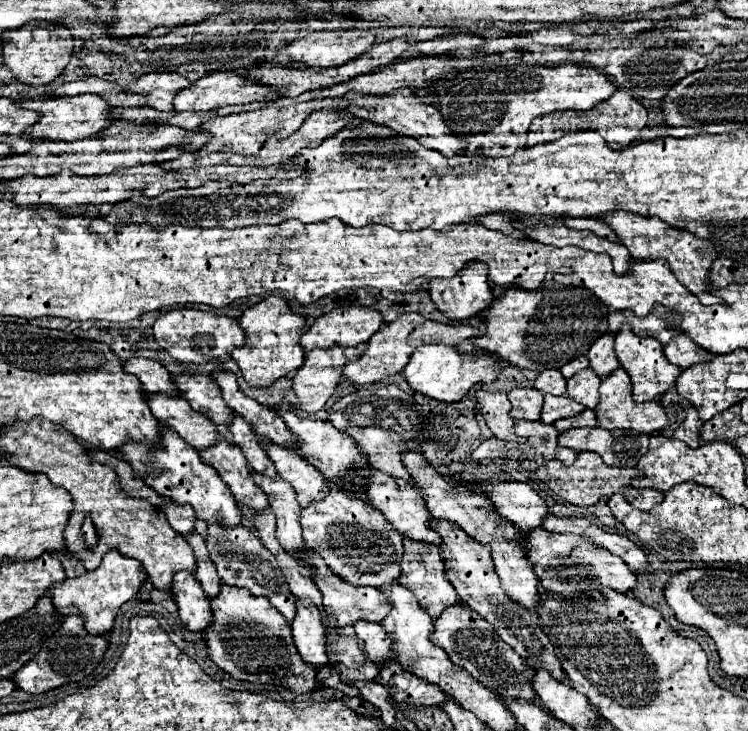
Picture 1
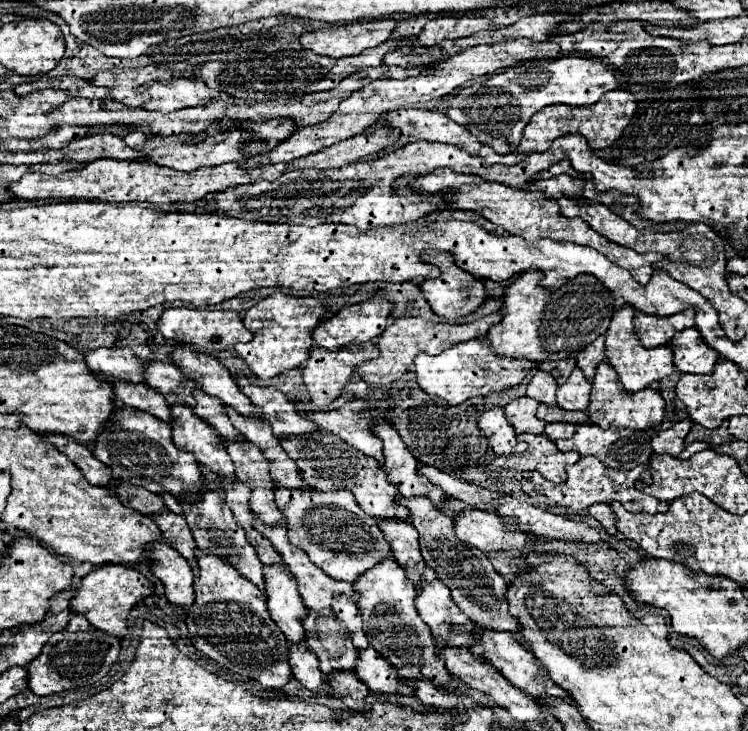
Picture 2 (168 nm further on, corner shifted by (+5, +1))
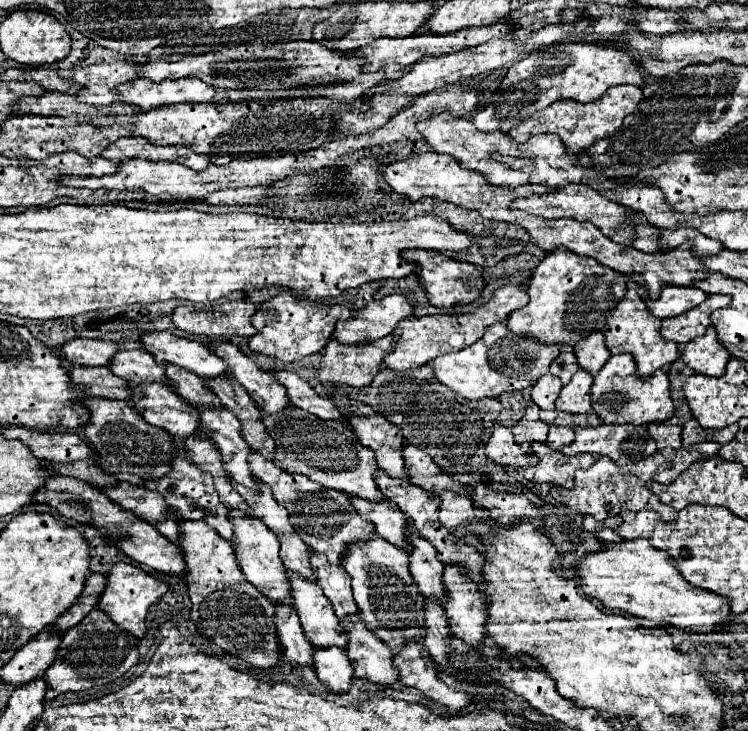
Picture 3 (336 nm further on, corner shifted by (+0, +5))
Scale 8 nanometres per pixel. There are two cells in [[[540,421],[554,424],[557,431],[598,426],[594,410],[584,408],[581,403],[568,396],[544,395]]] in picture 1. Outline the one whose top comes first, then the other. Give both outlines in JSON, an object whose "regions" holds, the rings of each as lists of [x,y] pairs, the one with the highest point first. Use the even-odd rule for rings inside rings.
{"regions":[[[[546,394],[540,413],[540,421],[546,424],[554,424],[559,419],[577,415],[581,411],[584,411],[584,407],[575,399],[570,399],[568,396]]],[[[584,408],[584,411],[577,413],[577,415],[559,419],[554,423],[554,427],[557,428],[557,431],[559,432],[563,432],[568,429],[593,428],[596,426],[598,426],[598,422],[595,412],[594,410],[587,408]]]]}

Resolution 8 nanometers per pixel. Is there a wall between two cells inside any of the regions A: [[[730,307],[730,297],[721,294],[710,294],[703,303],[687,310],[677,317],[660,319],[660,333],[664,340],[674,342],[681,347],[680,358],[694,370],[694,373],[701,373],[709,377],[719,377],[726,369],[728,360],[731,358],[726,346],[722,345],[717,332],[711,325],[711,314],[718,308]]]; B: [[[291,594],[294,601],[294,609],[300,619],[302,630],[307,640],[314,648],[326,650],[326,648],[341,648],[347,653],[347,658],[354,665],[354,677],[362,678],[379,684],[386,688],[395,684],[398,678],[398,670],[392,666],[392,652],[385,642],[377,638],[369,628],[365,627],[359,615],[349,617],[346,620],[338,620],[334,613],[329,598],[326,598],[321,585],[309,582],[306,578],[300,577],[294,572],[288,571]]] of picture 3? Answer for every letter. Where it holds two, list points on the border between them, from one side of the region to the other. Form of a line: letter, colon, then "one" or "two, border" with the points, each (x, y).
A: two, border (710, 324), (702, 334), (680, 346)
B: two, border (339, 620), (337, 626), (346, 633), (347, 637), (346, 650)

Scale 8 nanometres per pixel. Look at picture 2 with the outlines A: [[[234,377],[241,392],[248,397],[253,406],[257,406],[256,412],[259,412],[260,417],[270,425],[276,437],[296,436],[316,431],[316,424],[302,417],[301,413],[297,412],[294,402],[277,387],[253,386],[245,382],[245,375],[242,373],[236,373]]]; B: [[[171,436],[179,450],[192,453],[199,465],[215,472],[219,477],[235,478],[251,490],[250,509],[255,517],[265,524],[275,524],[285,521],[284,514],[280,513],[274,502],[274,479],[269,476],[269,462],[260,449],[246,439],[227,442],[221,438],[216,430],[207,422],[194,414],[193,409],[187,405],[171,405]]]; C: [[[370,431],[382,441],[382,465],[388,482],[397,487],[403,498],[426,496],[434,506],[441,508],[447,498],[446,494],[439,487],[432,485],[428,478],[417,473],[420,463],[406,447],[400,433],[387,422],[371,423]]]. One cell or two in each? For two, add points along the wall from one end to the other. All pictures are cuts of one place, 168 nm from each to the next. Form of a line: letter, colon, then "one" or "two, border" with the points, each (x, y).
A: one
B: two, border (225, 441), (223, 443), (224, 449), (234, 467), (235, 477)
C: one

